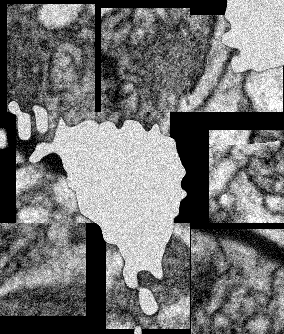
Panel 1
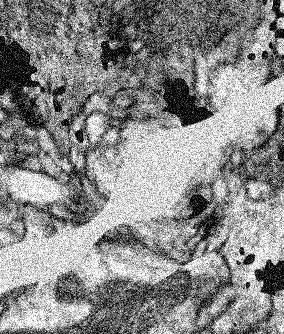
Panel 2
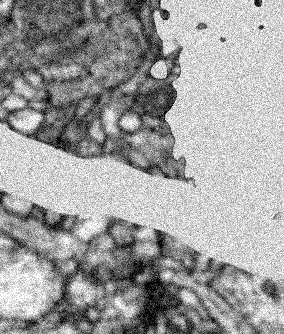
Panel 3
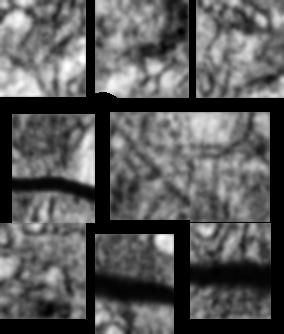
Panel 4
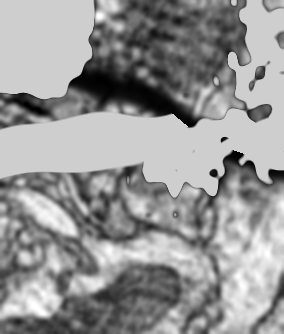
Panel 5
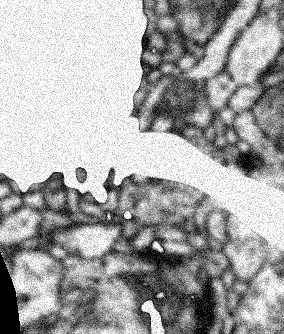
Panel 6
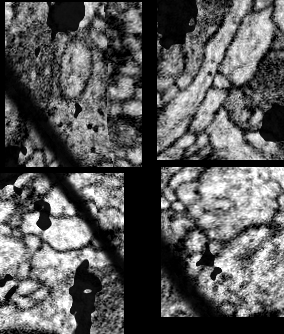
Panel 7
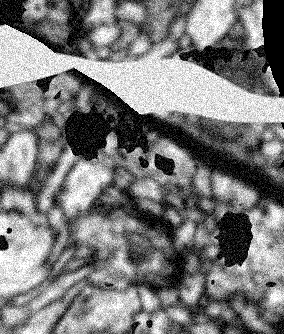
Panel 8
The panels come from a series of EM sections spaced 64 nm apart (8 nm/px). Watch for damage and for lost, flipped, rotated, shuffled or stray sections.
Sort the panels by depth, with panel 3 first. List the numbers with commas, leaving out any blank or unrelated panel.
3, 4, 8, 6, 7, 1, 2, 5

